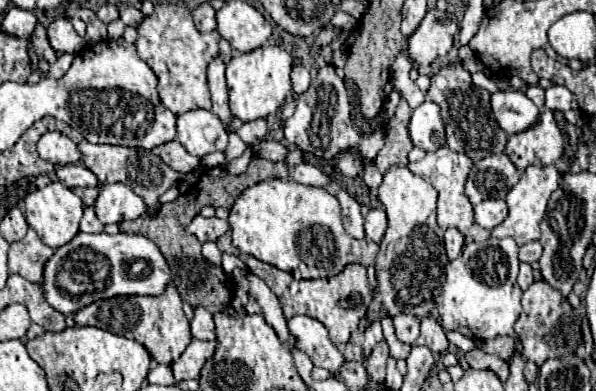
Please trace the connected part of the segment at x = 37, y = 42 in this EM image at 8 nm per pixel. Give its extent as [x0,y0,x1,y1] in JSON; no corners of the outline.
[30,25,56,63]

